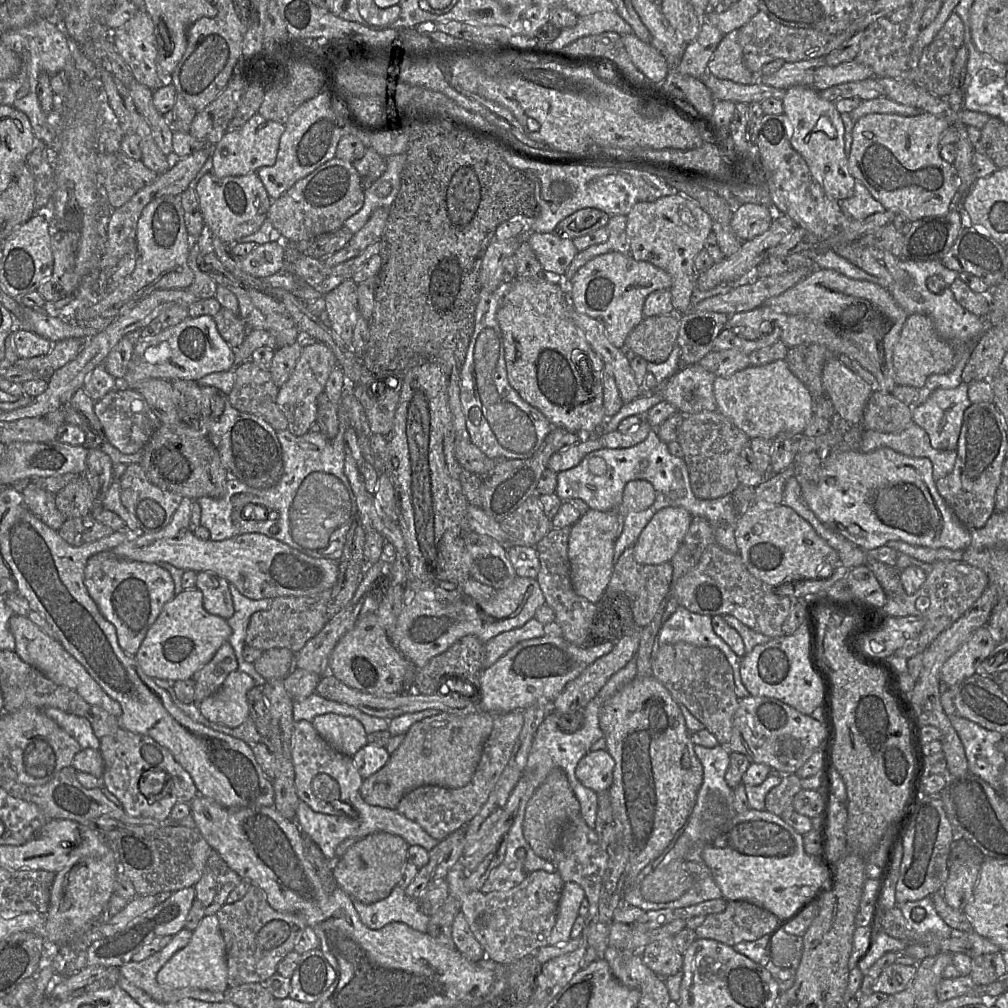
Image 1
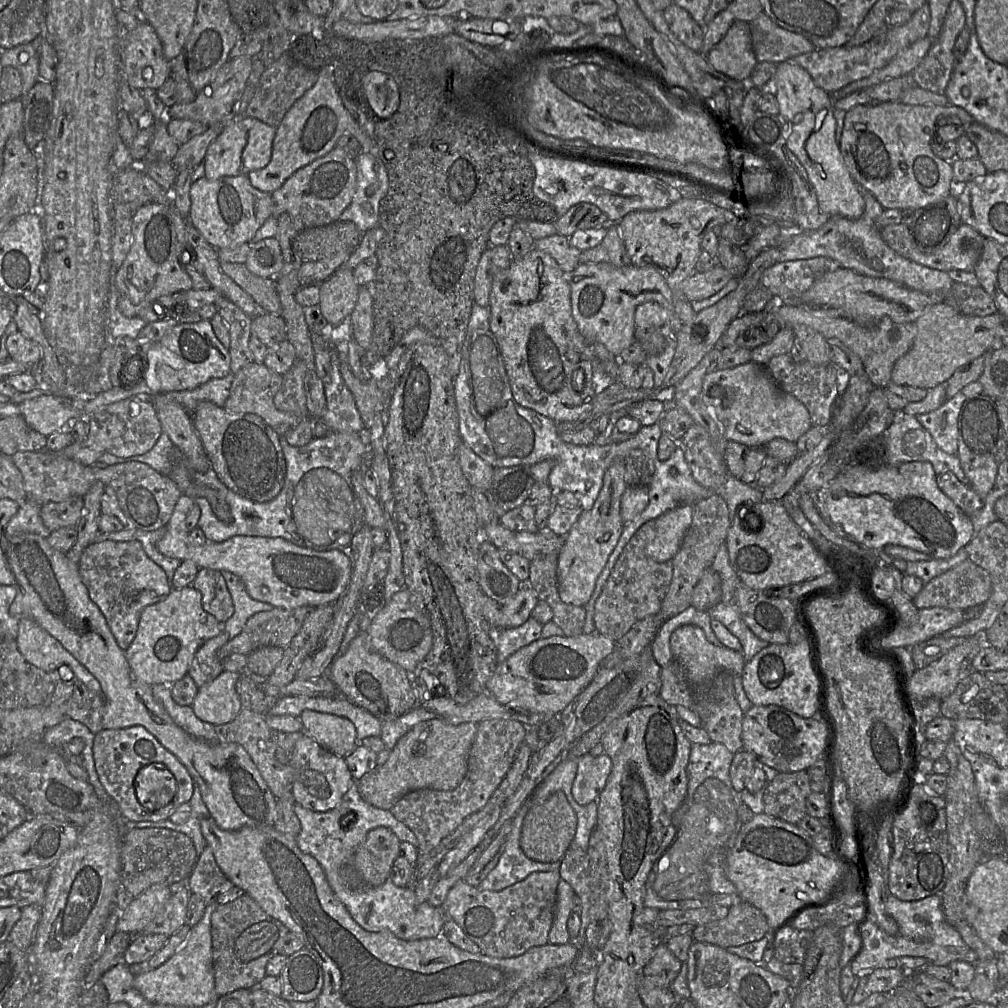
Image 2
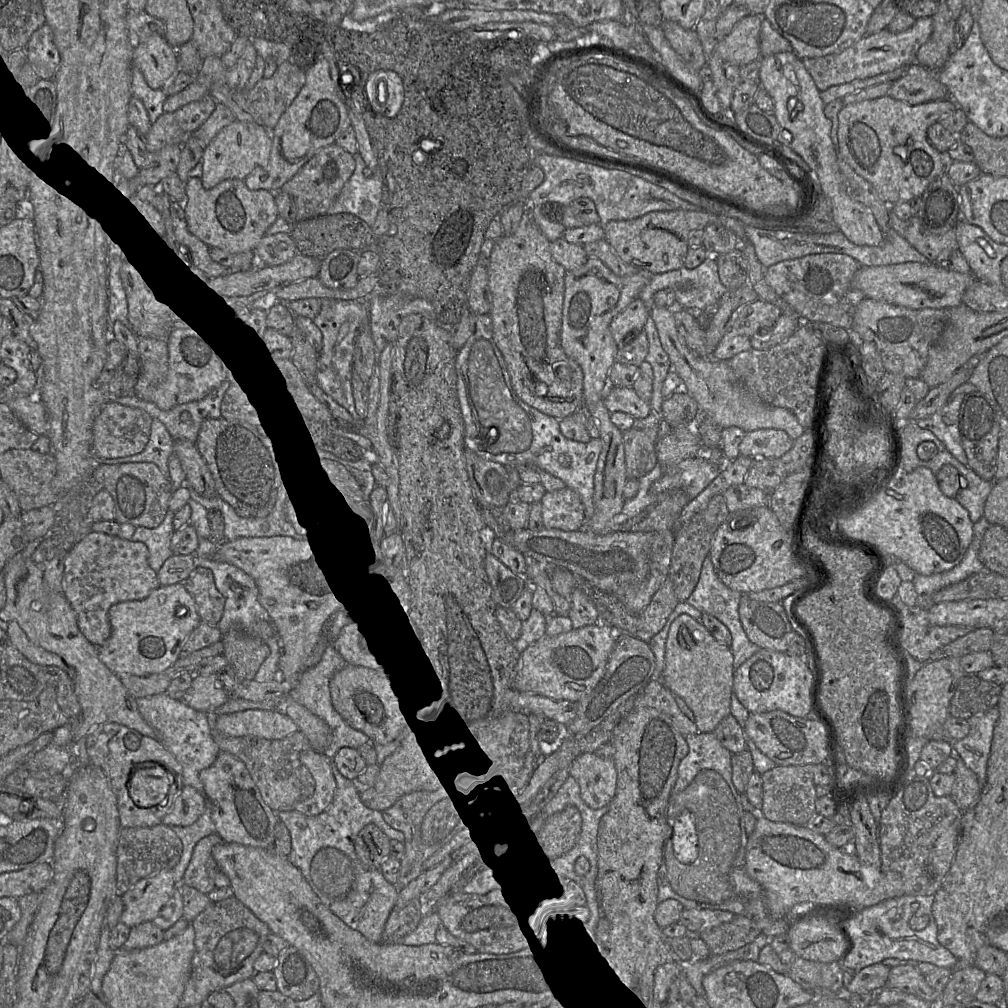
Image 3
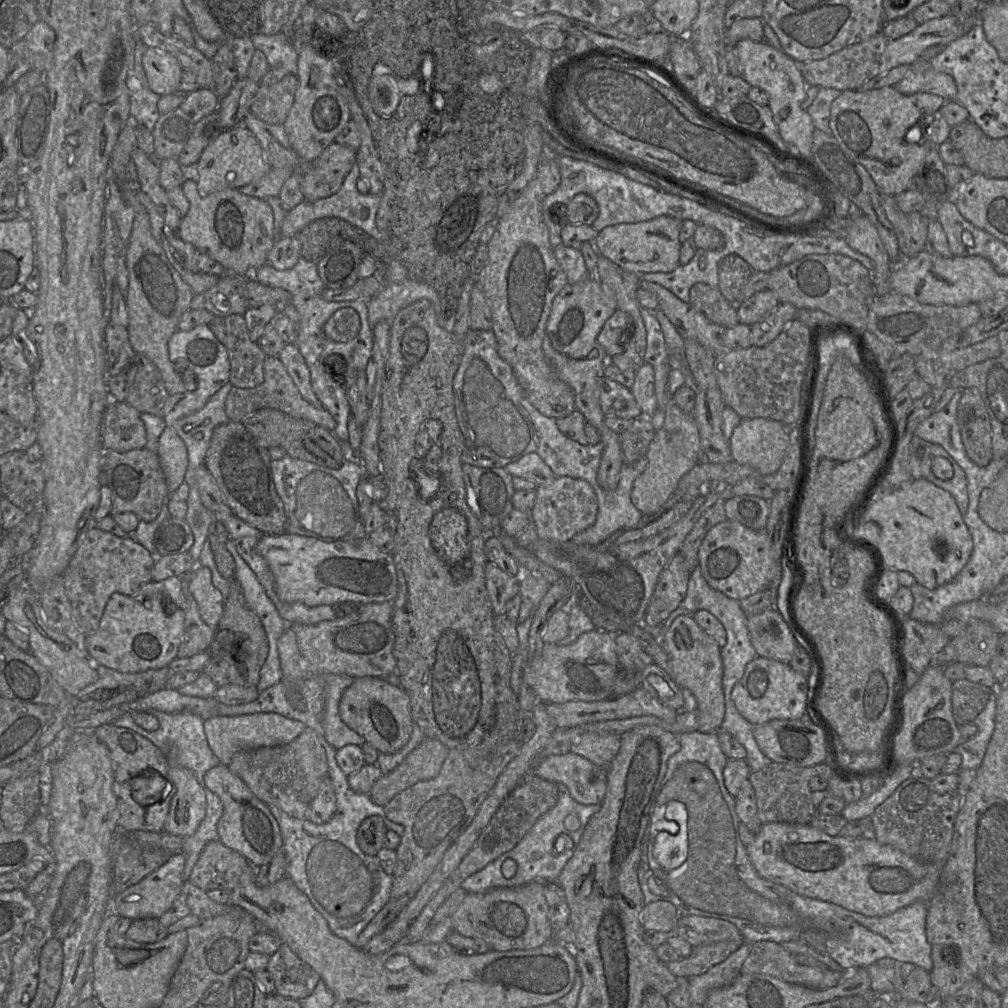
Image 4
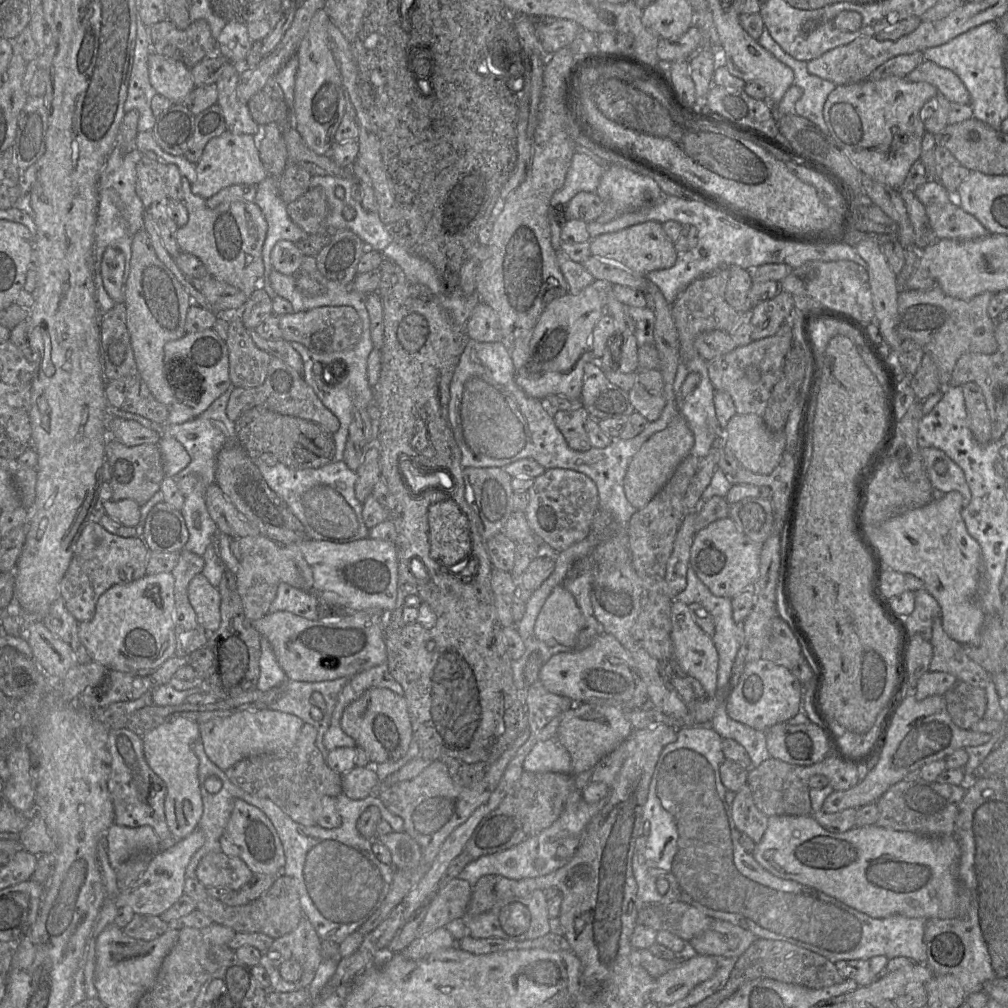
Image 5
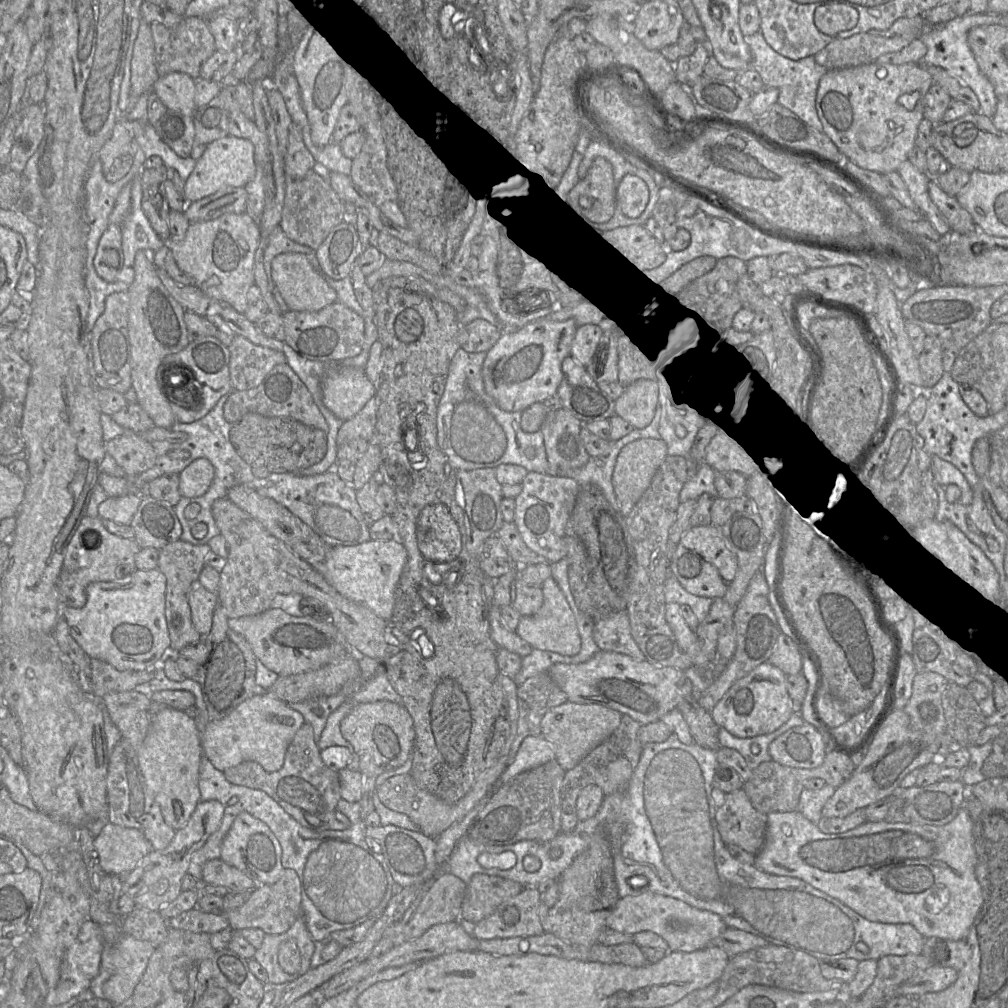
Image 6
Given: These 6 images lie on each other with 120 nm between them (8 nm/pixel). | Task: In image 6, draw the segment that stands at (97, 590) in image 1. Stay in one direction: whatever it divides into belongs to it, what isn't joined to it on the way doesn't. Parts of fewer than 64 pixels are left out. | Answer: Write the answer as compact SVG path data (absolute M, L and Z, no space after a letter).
M85 515L66 547L56 581L62 607L83 607L87 601L86 587L90 583L119 580L135 571L135 555L140 549L134 538L123 538L109 532L99 516Z

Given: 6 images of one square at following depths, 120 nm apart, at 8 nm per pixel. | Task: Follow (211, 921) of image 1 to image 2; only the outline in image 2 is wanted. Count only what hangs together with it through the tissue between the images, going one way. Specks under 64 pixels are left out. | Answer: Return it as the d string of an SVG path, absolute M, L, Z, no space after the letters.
M218 904L206 906L200 921L190 928L185 943L158 968L134 978L134 988L149 1002L185 1007L198 1007L215 1001L214 968L212 959L211 915Z

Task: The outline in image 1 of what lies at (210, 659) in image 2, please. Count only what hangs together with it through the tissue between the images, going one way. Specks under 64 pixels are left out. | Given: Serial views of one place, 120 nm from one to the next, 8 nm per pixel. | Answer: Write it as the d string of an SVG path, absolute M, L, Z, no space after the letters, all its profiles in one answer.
M225 642L213 658L191 677L194 685L194 703L198 705L205 698L214 694L226 677L237 668L238 661L235 652L230 644Z

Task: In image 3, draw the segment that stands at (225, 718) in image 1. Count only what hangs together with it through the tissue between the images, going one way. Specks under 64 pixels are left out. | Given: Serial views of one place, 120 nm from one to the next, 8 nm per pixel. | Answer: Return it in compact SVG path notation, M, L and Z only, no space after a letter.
M195 673L192 684L185 692L182 701L197 711L212 714L229 698L230 694L224 688L219 674L200 675Z

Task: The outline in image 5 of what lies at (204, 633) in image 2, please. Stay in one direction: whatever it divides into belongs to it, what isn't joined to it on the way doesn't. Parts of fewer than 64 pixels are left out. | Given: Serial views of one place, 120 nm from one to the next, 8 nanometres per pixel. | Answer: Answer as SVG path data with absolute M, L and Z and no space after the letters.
M171 572L145 574L132 582L115 584L97 600L91 620L78 623L78 636L92 657L108 669L133 672L157 668L175 655L174 576Z

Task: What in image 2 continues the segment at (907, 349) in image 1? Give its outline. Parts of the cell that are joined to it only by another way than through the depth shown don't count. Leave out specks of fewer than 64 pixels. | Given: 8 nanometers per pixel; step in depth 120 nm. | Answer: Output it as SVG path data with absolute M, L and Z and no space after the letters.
M948 302L928 306L914 323L917 333L913 345L895 362L891 380L898 385L925 389L947 382L958 368L997 347L1006 331L1001 314L966 315Z

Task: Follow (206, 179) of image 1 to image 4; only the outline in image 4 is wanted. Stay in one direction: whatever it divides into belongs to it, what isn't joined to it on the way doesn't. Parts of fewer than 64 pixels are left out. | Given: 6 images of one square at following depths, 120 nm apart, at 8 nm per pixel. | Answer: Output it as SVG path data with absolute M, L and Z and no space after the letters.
M185 180L182 190L189 202L189 210L178 229L182 241L219 262L228 273L252 277L253 271L267 263L267 255L274 245L274 216L264 199L247 196L232 188L200 197L193 180Z

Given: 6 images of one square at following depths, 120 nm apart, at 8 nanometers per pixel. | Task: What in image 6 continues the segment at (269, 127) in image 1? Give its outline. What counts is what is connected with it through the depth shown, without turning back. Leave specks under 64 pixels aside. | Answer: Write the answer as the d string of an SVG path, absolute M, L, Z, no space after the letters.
M227 135L210 143L184 182L188 203L205 198L224 187L244 187L255 176L254 146L244 138Z

